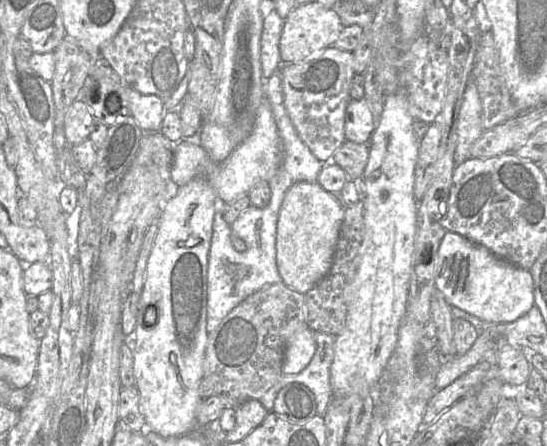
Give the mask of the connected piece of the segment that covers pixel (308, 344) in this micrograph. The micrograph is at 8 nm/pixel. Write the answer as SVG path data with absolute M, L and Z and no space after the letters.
M308 327L299 328L285 350L283 373L298 374L304 370L316 352L314 332Z

